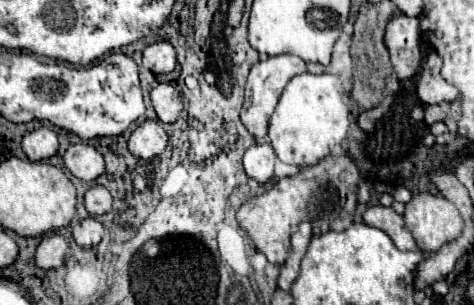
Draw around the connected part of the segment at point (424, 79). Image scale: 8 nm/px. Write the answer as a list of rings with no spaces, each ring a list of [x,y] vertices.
[[[432,53],[424,65],[424,71],[418,75],[418,97],[424,105],[434,105],[434,103],[450,103],[458,97],[458,89],[450,83],[446,83],[440,75],[440,57]]]

